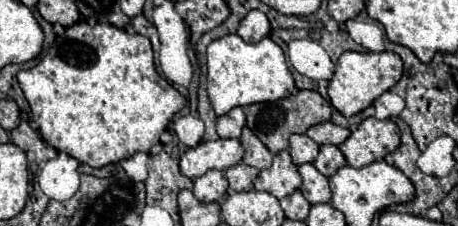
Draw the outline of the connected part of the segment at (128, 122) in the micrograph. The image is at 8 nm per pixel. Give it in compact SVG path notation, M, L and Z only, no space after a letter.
M75 23L67 27L65 33L53 41L47 55L35 67L19 71L17 79L29 101L41 137L57 151L91 167L119 163L139 151L149 153L149 149L159 143L171 117L185 105L185 97L157 73L149 39L111 23Z

